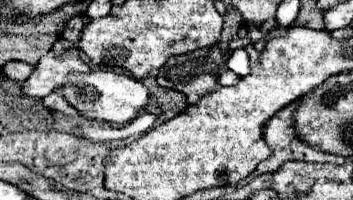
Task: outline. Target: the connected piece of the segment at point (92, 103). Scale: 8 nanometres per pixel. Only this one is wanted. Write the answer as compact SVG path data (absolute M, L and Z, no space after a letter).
M87 71L71 73L69 81L61 87L61 95L73 105L83 117L111 121L111 123L129 123L139 115L139 111L149 103L149 93L145 85L129 75L119 75L113 71Z

